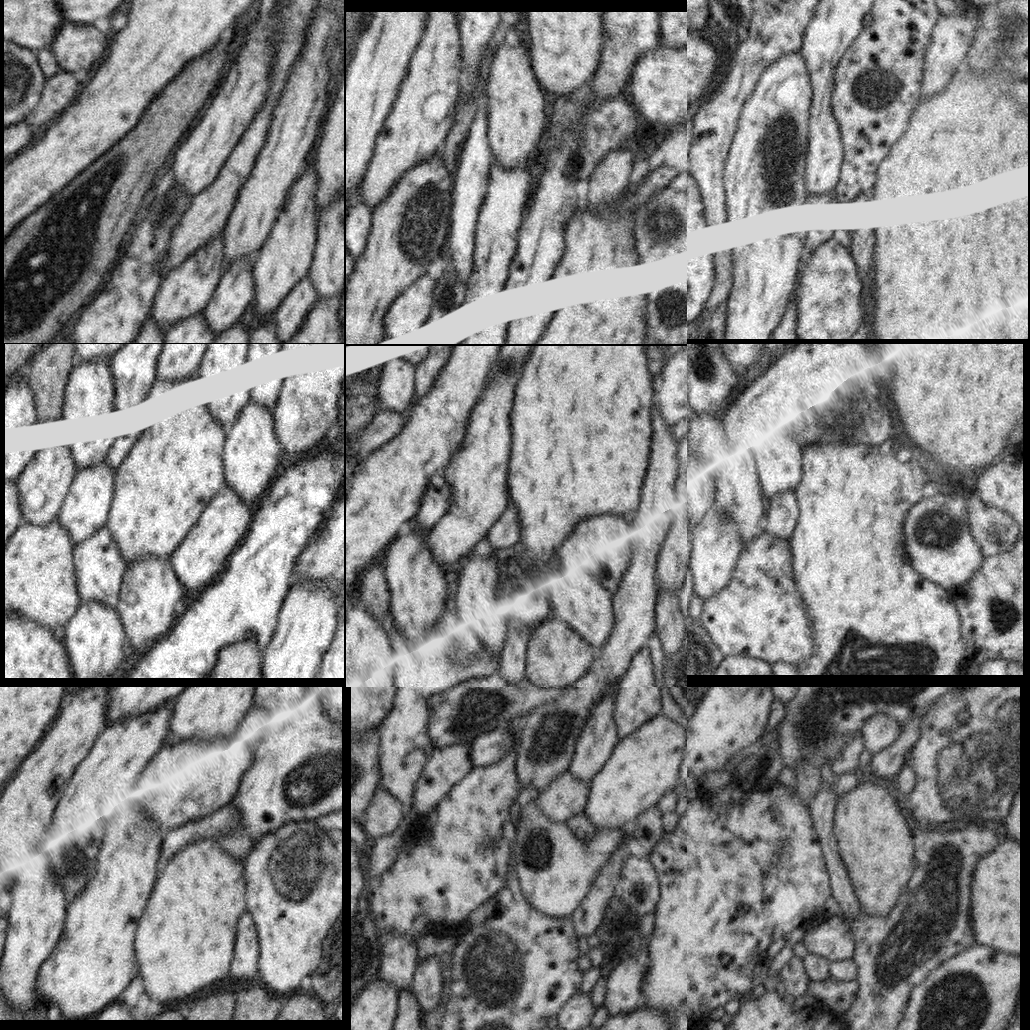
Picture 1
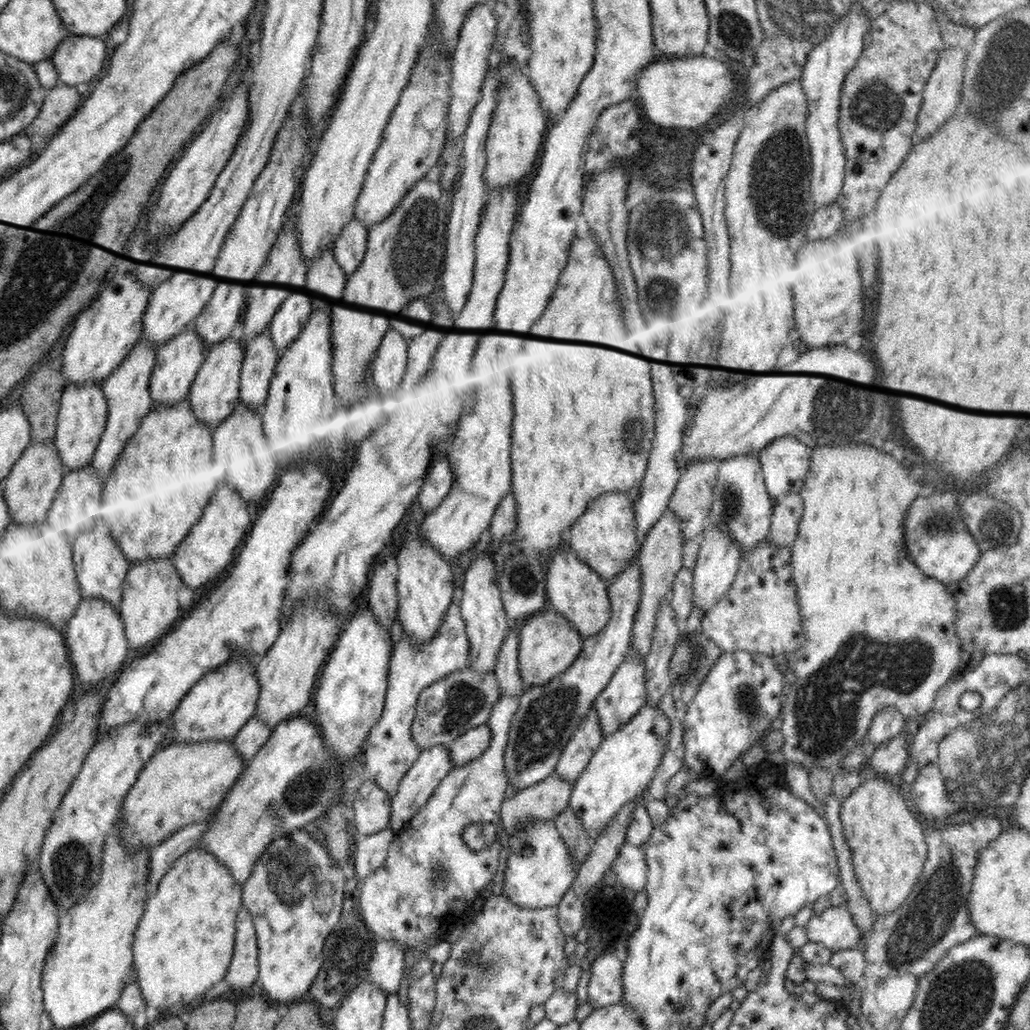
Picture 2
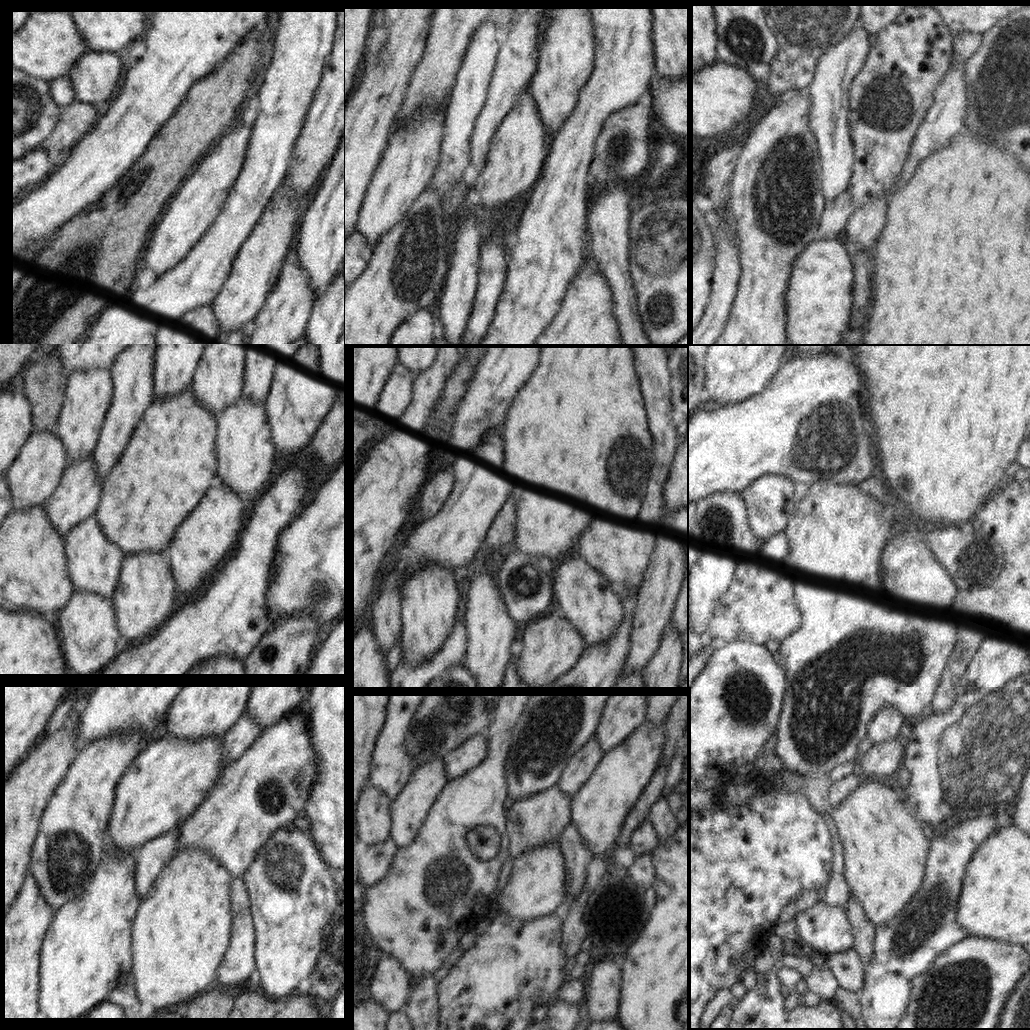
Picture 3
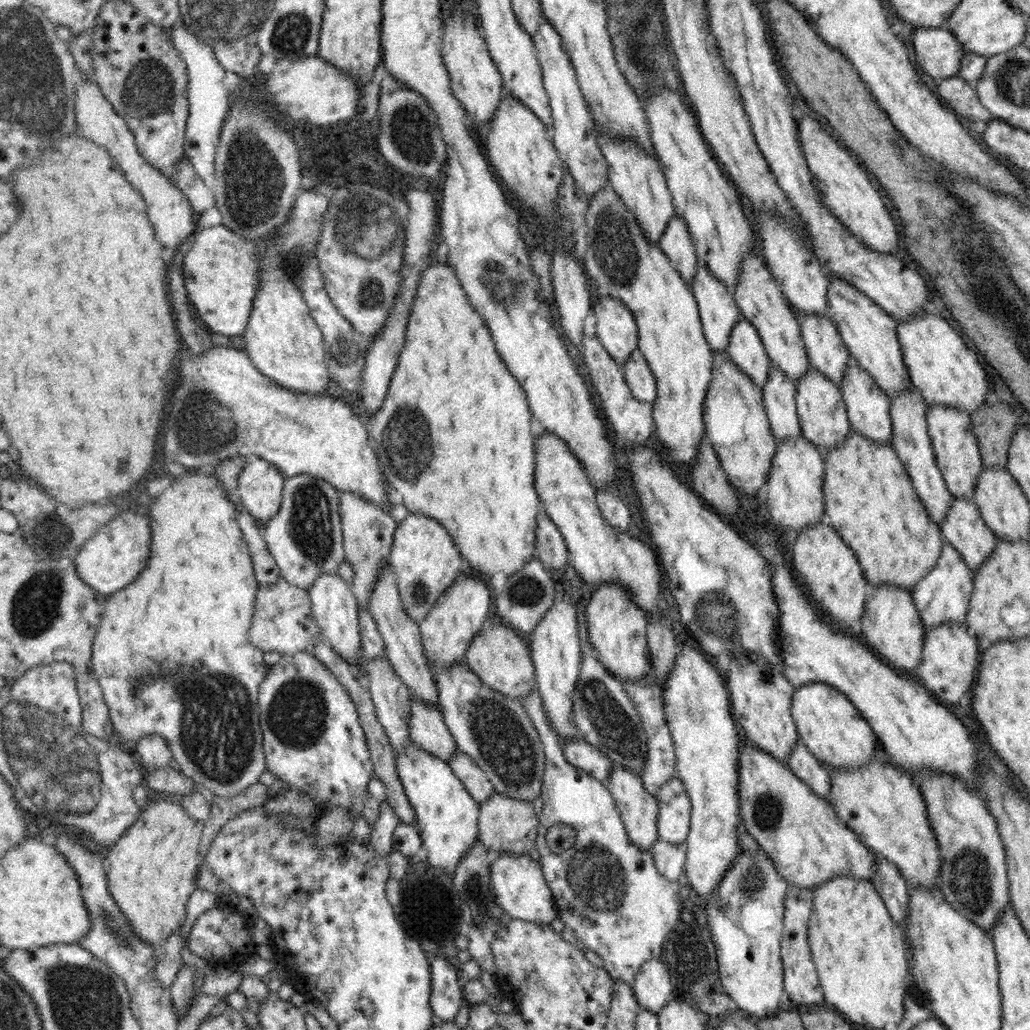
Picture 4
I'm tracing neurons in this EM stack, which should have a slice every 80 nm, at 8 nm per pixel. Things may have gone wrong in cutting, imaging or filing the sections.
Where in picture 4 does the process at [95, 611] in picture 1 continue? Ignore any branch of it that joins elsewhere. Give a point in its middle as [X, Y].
[950, 656]

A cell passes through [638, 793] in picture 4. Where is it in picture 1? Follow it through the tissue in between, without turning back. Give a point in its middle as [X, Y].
[448, 765]

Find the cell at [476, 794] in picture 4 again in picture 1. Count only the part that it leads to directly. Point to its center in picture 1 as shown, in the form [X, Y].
[596, 744]

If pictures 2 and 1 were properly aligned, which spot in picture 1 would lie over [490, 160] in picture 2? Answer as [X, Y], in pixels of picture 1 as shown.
[492, 153]

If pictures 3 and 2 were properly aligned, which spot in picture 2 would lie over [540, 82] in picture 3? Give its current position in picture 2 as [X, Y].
[535, 76]

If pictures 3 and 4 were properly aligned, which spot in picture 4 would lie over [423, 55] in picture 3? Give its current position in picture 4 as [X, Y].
[604, 39]

